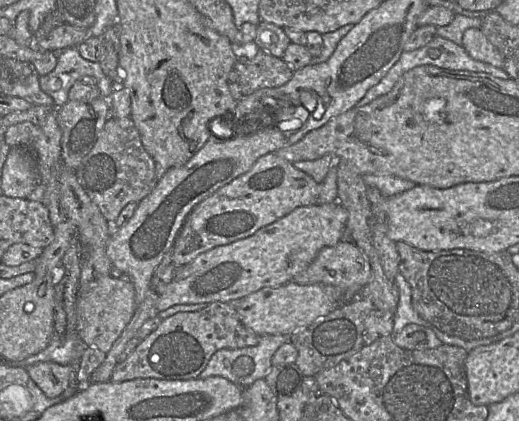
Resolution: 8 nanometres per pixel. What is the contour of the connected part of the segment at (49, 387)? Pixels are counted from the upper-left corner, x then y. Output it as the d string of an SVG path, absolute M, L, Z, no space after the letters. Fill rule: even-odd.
M38 362L25 368L30 378L48 398L59 397L68 387L76 370L70 365Z

